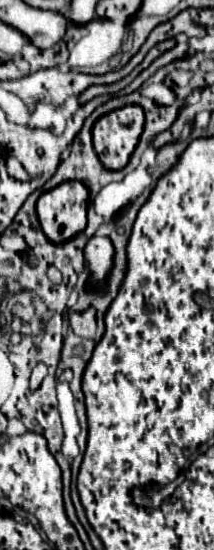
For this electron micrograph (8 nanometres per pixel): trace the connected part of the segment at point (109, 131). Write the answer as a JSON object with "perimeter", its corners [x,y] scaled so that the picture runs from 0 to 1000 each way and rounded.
{"perimeter":[[[579,193],[477,211],[439,225],[439,273],[495,309],[570,309],[673,236],[673,204],[654,193]]]}

